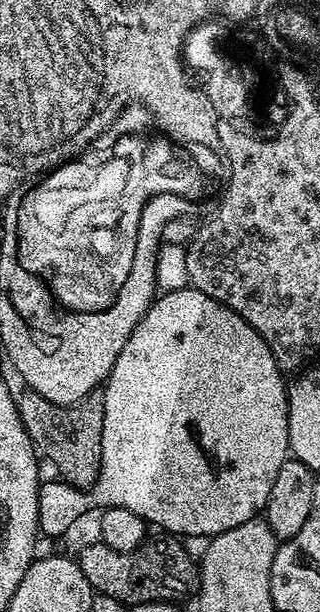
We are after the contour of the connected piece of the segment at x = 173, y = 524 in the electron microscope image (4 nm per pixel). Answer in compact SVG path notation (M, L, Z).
M186 288L162 293L153 302L149 311L141 318L141 323L133 329L123 352L117 358L107 379L105 390L105 407L103 413L103 432L101 433L101 474L97 484L101 491L109 497L109 502L119 502L119 508L127 508L135 512L146 523L162 526L173 534L205 534L212 536L222 534L225 530L243 524L248 518L258 517L264 511L265 502L271 496L271 484L275 484L275 476L279 468L290 457L289 448L289 395L287 382L284 382L276 360L269 346L235 313L211 296L203 292Z

